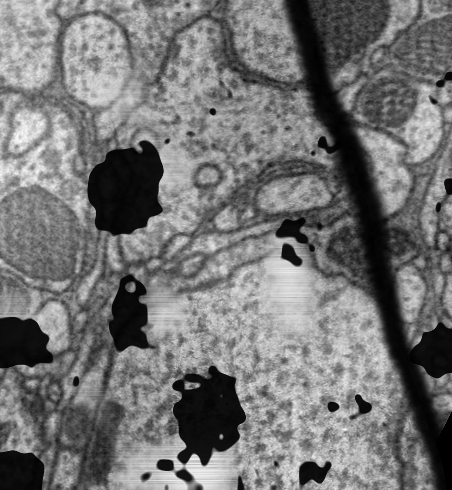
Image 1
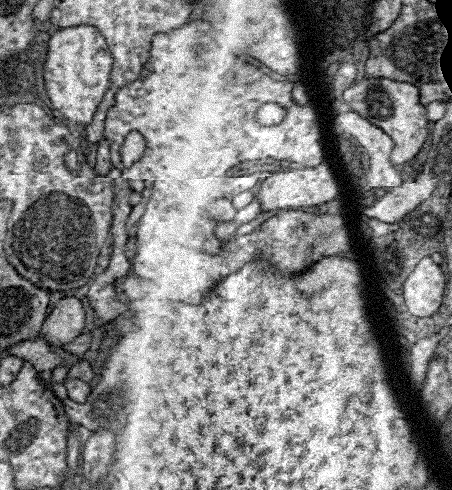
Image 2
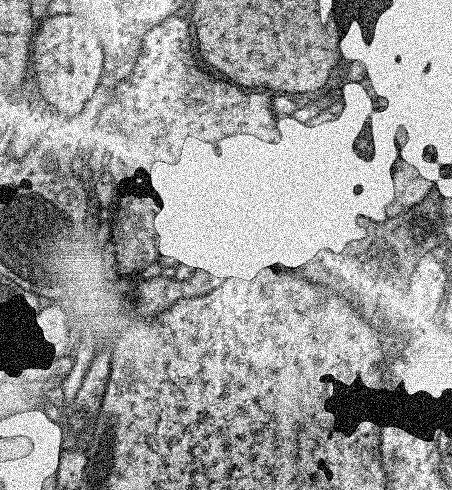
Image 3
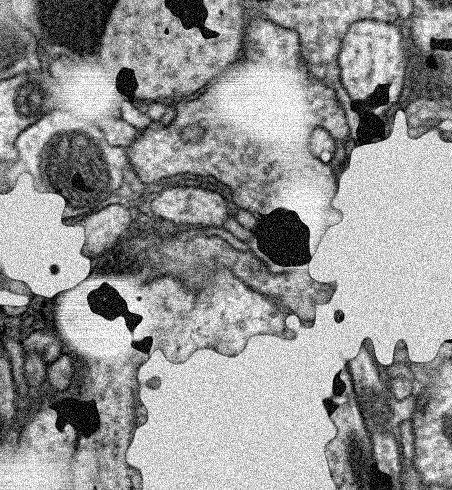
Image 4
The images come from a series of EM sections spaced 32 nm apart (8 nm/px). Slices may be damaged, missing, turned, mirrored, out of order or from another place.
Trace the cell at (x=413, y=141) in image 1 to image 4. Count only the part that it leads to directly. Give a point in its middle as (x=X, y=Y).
(x=15, y=103)

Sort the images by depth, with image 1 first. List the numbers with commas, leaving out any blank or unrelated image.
1, 3, 4, 2

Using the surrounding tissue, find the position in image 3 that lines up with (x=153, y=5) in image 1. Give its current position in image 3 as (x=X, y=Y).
(x=123, y=5)

